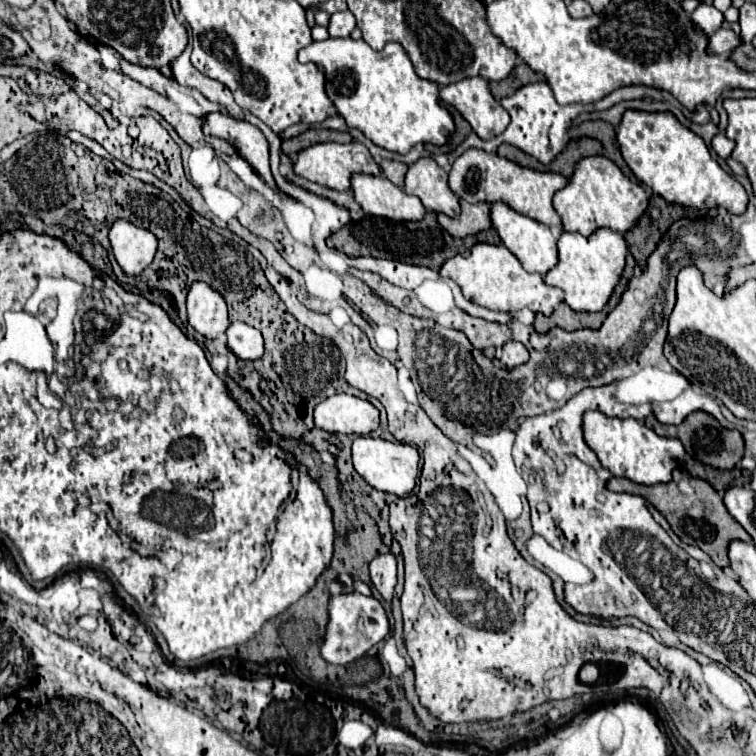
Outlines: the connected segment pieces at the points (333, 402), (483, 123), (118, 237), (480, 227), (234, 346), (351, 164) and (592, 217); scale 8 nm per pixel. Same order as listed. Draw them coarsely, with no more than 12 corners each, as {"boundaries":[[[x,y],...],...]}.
{"boundaries":[[[338,393],[314,407],[328,433],[368,435],[378,409]],[[468,77],[442,87],[456,107],[480,139],[500,135],[510,115]],[[128,221],[110,229],[112,253],[126,275],[154,259],[156,237]],[[460,201],[462,213],[438,223],[452,237],[466,237],[490,225],[490,203]],[[236,321],[228,327],[228,349],[240,361],[264,353],[262,335]],[[318,143],[294,159],[294,173],[336,191],[352,173],[380,175],[358,143]],[[604,155],[554,193],[564,231],[628,231],[648,193]]]}

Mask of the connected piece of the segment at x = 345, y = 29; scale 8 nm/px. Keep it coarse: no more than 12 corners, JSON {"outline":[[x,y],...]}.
{"outline":[[336,11],[328,23],[330,37],[348,37],[356,19],[350,11]]}

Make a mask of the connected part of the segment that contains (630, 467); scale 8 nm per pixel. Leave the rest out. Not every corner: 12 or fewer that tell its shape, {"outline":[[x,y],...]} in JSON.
{"outline":[[586,411],[586,445],[614,477],[672,481],[678,439]]}

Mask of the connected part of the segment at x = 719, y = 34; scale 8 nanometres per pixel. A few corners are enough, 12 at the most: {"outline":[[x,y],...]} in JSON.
{"outline":[[730,29],[708,37],[706,53],[730,55],[740,39]]}

